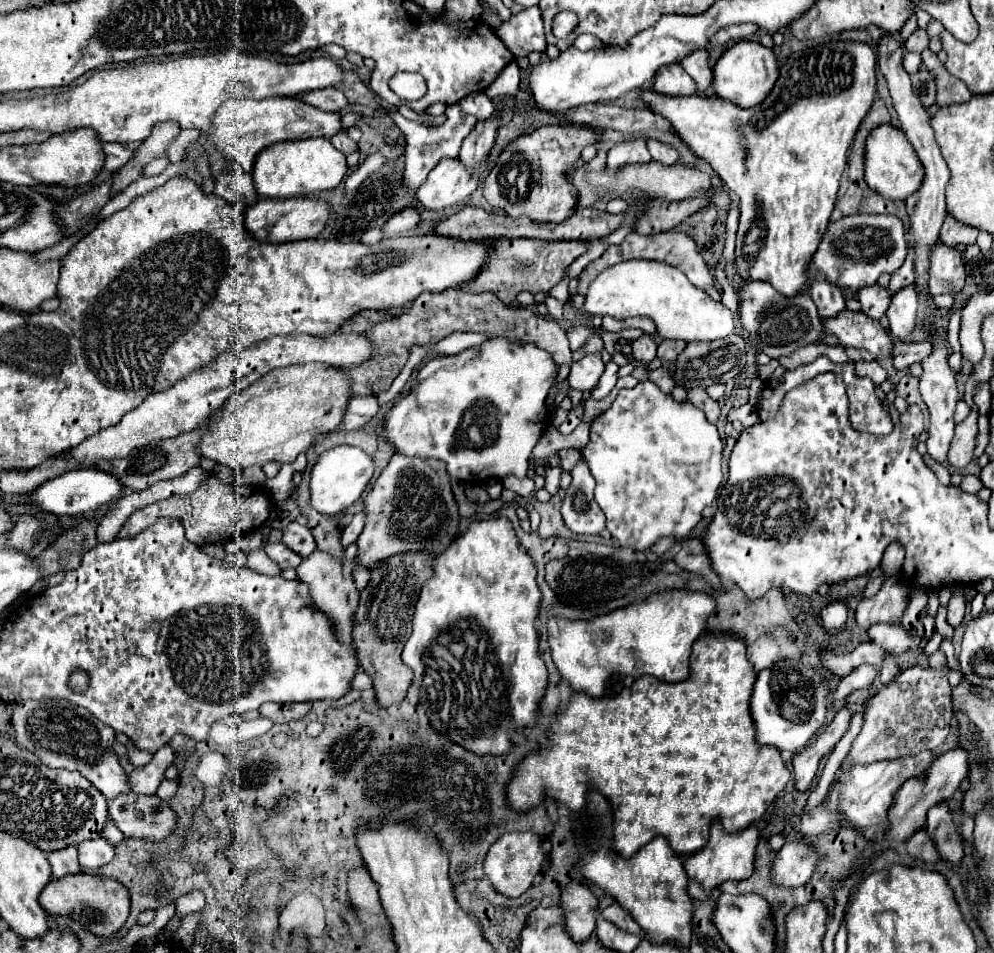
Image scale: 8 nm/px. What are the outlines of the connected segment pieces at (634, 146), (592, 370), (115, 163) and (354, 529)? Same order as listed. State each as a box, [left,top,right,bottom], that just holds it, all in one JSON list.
[[608,139,652,173],[568,355,604,391],[104,143,134,173],[342,513,366,547]]

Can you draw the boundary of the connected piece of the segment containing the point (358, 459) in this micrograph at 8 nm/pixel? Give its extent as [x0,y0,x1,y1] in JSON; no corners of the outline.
[310,447,374,515]

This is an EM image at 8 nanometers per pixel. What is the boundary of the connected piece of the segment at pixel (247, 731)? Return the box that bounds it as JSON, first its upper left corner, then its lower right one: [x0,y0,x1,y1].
[241,716,274,739]

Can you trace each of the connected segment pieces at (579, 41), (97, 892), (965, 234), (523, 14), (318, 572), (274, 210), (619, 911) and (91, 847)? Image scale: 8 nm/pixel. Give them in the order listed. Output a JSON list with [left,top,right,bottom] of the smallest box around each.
[[573,34,608,51],[38,875,130,937],[940,215,978,247],[496,5,546,59],[296,551,358,643],[246,197,330,243],[602,901,644,937],[78,837,114,869]]

